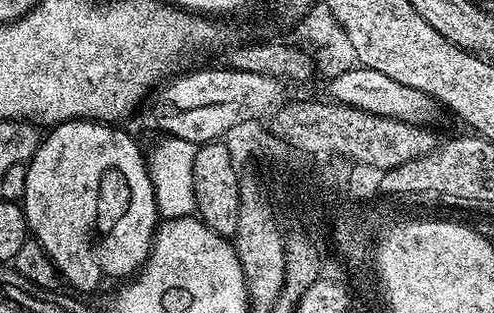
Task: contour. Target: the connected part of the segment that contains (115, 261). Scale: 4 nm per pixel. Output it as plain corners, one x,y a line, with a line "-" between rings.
69,120
65,124
58,124
50,131
53,132
50,136
46,135
42,139
33,159
28,161
27,164
27,190
25,191
23,207
25,209
25,220
29,224
32,239
37,240
51,258
51,262
55,262
62,281
66,285
70,284
71,287
78,288
78,290
73,289
78,293
93,292
104,280
121,282
140,272
145,264
145,259
149,257
149,251
153,245
153,235
157,233
159,217
157,215
157,203
155,202
155,190
151,186
151,178
149,177
146,153
144,151
141,153
140,146
121,128
124,127
92,120

